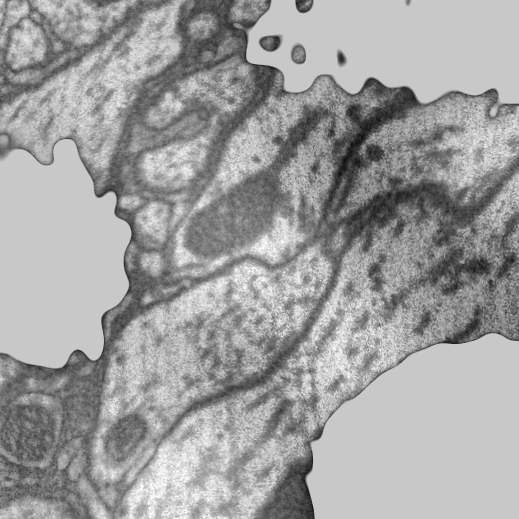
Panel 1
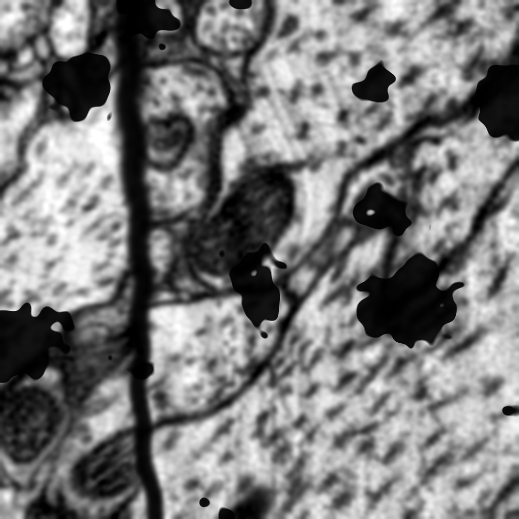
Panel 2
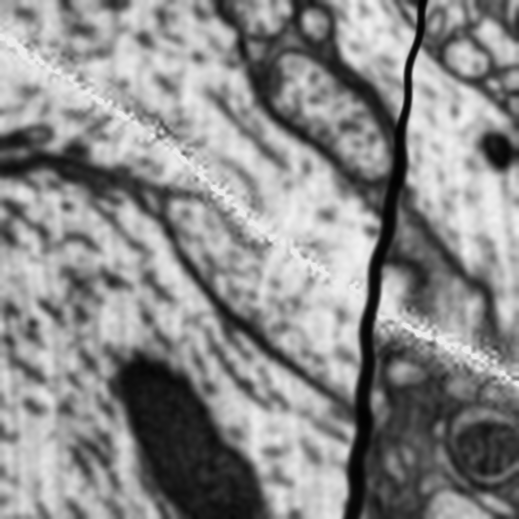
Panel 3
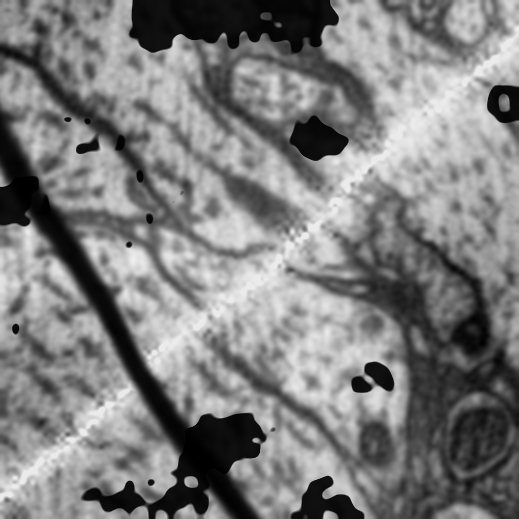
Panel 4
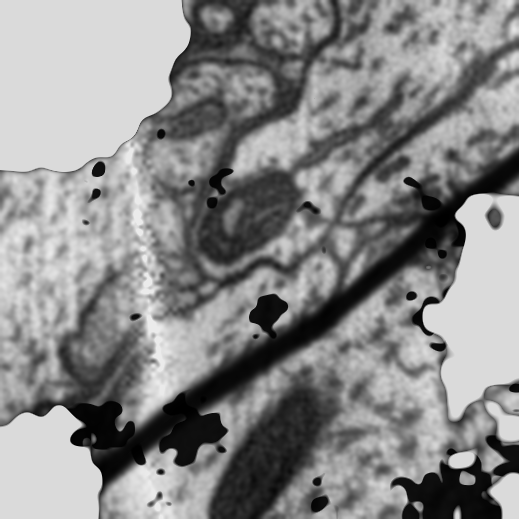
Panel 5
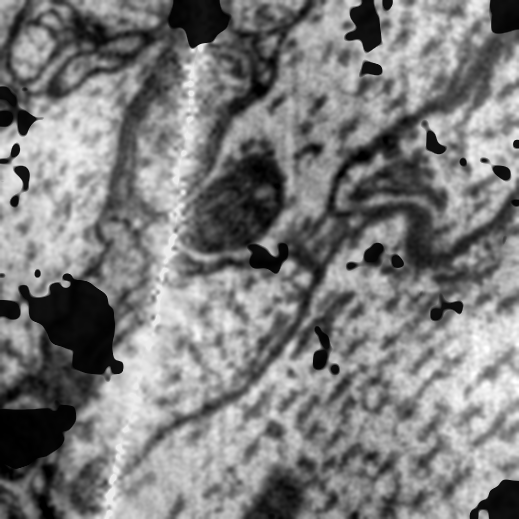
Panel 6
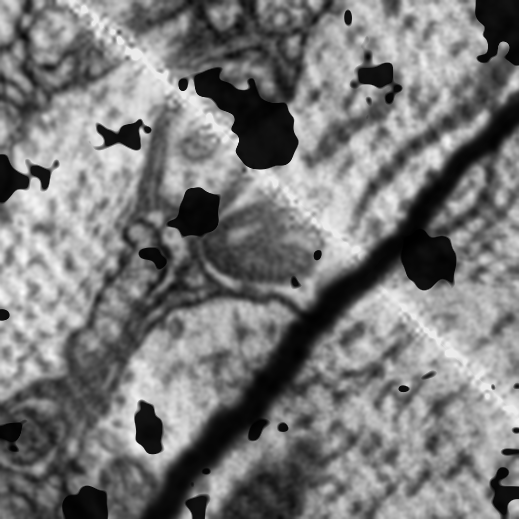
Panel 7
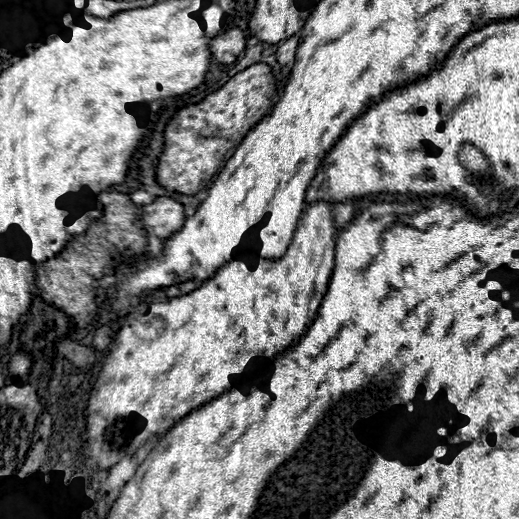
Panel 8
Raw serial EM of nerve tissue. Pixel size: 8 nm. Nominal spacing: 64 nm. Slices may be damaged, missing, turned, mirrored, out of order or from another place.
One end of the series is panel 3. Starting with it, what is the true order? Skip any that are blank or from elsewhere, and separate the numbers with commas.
3, 8, 4, 1, 5, 7, 6, 2

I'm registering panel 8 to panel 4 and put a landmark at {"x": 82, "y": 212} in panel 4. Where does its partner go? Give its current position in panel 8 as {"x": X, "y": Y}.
{"x": 393, "y": 197}

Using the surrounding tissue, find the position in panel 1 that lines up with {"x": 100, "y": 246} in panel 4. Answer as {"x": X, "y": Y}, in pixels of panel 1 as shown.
{"x": 386, "y": 229}

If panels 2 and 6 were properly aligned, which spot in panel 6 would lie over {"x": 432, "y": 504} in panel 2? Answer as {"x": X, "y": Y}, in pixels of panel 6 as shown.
{"x": 459, "y": 495}

